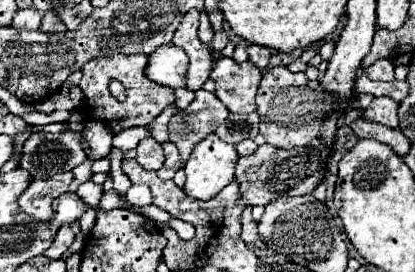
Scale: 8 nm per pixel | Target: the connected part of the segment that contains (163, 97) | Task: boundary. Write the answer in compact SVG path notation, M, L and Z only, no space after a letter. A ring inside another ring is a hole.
M122 53L88 61L82 67L84 77L80 81L80 89L84 91L84 97L86 97L86 105L84 105L82 113L90 119L104 121L112 133L120 133L134 125L152 123L164 111L164 107L174 101L174 89L162 87L162 85L150 81L144 73L146 65L148 65L146 55L122 55ZM110 79L118 79L126 87L126 103L118 103L118 101L110 99L110 93L108 93ZM123 114L130 115L130 117L123 117Z

